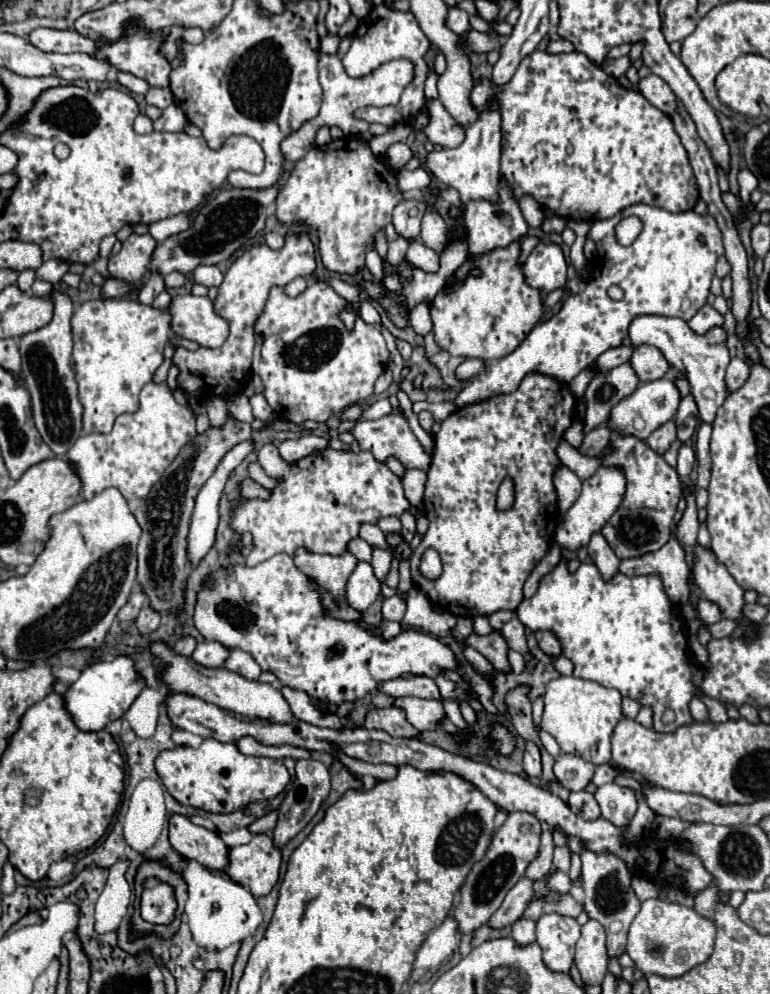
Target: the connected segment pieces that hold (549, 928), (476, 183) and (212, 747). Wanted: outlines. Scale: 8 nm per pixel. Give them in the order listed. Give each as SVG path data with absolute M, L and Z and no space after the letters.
M544 914L536 922L536 936L542 948L542 960L552 972L570 974L574 964L574 946L580 938L580 924L574 918Z
M496 104L488 108L488 112L482 112L478 122L466 128L466 140L460 146L440 148L440 150L430 152L426 166L442 184L456 188L464 204L470 200L488 200L492 204L498 204L500 202L500 194L498 194L498 186L500 186L500 114L496 112Z
M204 738L198 748L176 746L172 750L164 750L158 754L154 764L166 790L180 804L212 814L230 814L250 802L276 798L290 782L290 774L282 760L244 756L236 742L222 744L214 738Z

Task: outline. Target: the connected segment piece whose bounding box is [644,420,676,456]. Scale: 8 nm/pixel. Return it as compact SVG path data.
M670 420L670 422L662 424L658 430L654 430L644 442L646 442L656 454L662 456L662 454L672 446L674 440L676 440L676 426L674 426L674 422Z

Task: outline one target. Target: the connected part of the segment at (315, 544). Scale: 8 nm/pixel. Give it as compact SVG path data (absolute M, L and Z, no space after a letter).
M266 444L258 450L258 462L264 468L264 472L270 478L278 478L280 482L272 488L268 500L242 500L232 506L230 514L230 528L236 534L250 534L252 536L252 550L246 556L246 566L256 566L274 554L286 552L288 556L294 556L296 550L306 548L312 554L332 554L340 556L348 552L348 542L358 538L360 526L366 524L376 524L384 516L402 516L406 510L410 510L416 518L416 526L420 532L426 533L428 530L428 518L422 510L414 508L402 490L400 478L388 470L384 462L378 462L368 450L360 450L358 454L352 450L334 450L334 448L324 448L318 450L310 456L304 456L296 462L286 462L278 448L274 444Z

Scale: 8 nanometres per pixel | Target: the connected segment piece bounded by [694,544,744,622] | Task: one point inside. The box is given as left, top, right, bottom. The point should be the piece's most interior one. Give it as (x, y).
(711, 576)

